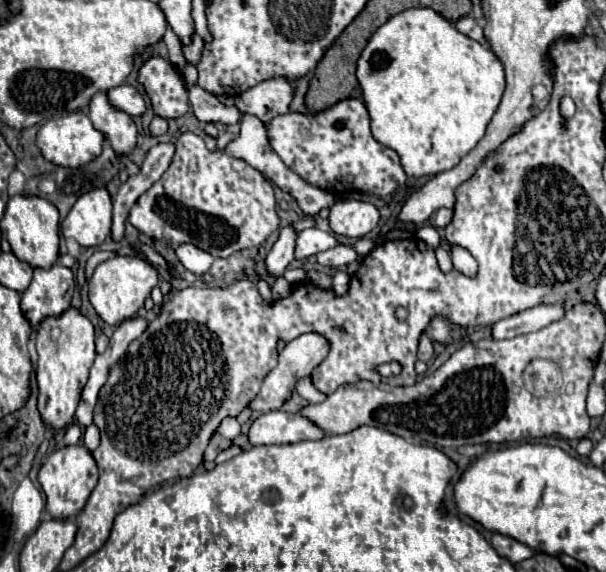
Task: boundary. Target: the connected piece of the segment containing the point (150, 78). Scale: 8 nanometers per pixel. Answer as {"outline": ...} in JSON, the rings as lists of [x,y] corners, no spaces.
{"outline":[[[149,57],[137,73],[137,81],[145,87],[155,115],[163,119],[179,119],[189,109],[187,87],[173,65],[163,57]]]}

